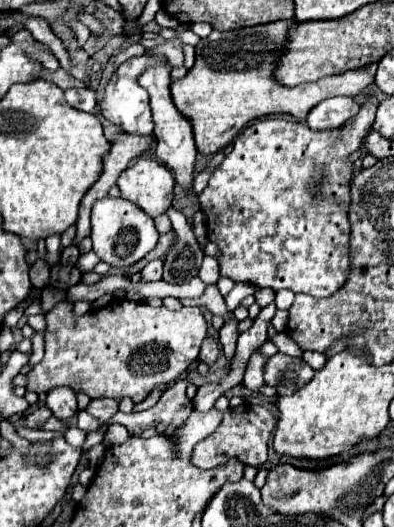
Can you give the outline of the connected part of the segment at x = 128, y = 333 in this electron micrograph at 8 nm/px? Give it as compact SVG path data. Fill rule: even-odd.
M113 299L107 307L81 317L73 315L71 303L61 301L45 315L45 321L45 357L27 373L27 391L47 393L57 385L67 385L73 391L87 393L91 399L111 397L121 401L123 397L129 397L133 403L141 403L155 385L179 379L179 375L197 359L201 341L207 335L207 323L201 307L183 305L179 311L171 311L165 305L151 307L129 299Z

